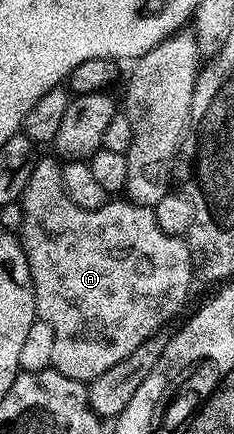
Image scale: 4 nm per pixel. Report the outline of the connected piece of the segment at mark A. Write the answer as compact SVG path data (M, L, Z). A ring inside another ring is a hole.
M36 158L33 165L33 173L29 173L29 181L25 185L21 202L23 205L23 230L21 232L21 242L23 252L29 265L29 273L33 281L35 290L35 314L38 318L44 319L49 325L53 325L53 361L51 367L60 371L65 377L78 379L80 383L86 385L92 379L101 377L105 369L113 369L117 361L129 357L141 344L152 342L156 338L155 334L182 309L187 303L187 294L191 291L191 275L193 279L193 268L191 266L191 254L187 248L186 238L170 235L157 225L157 217L150 207L142 207L139 203L132 203L126 198L119 197L114 201L108 201L101 205L101 209L81 209L65 193L63 188L63 172L58 158L51 159Z

